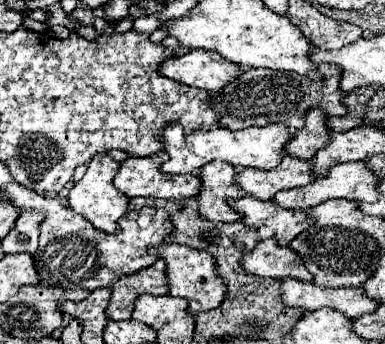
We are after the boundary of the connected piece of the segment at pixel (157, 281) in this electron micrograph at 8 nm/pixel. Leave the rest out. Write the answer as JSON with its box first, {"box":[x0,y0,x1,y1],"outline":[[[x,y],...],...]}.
{"box":[106,259,168,321],"outline":[[[158,259],[154,265],[134,273],[134,275],[124,275],[112,285],[112,299],[106,309],[106,317],[114,321],[124,321],[130,319],[132,315],[132,305],[134,299],[150,293],[150,295],[164,295],[168,291],[166,287],[166,277],[164,277],[164,259]]]}

